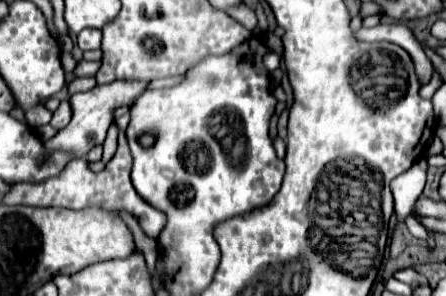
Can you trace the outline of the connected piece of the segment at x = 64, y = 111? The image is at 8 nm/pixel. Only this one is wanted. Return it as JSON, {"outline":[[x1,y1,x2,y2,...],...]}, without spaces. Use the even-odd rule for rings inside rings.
{"outline":[[63,100,63,102,61,102,61,106,53,112,51,126,53,126,53,128,57,128,57,130,61,130,61,128,65,128,65,126,69,124,69,120,71,120,71,104]]}

